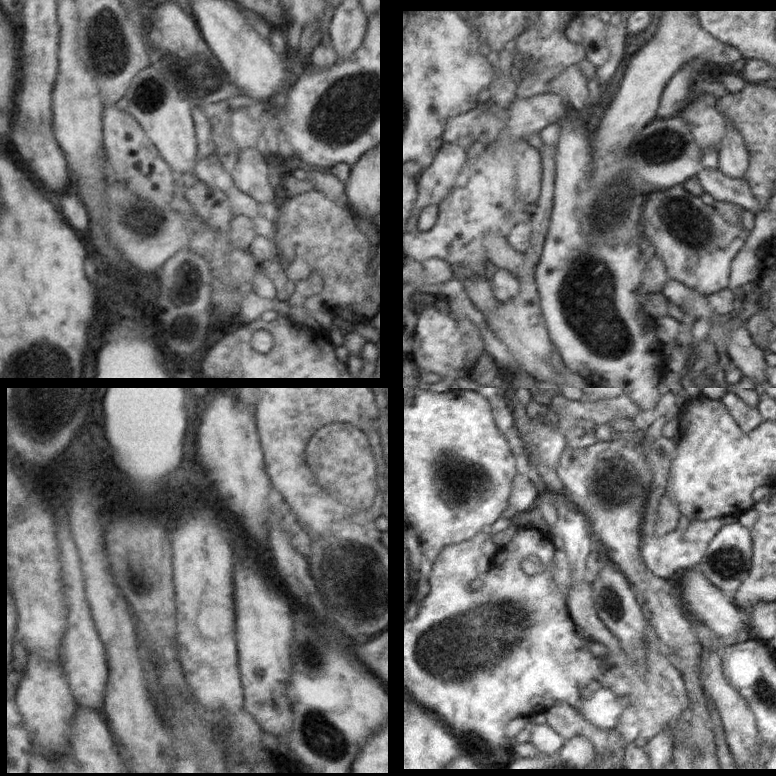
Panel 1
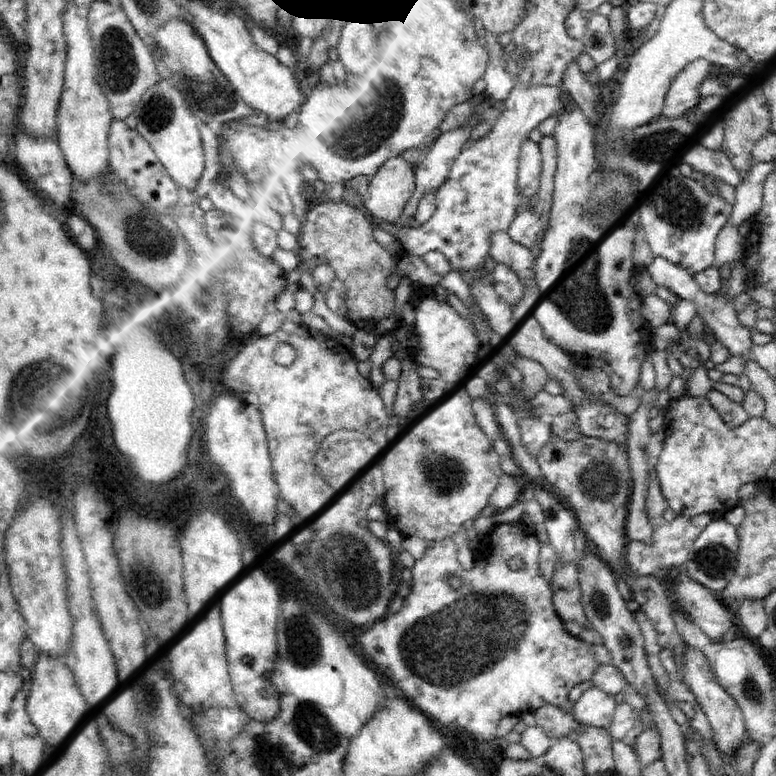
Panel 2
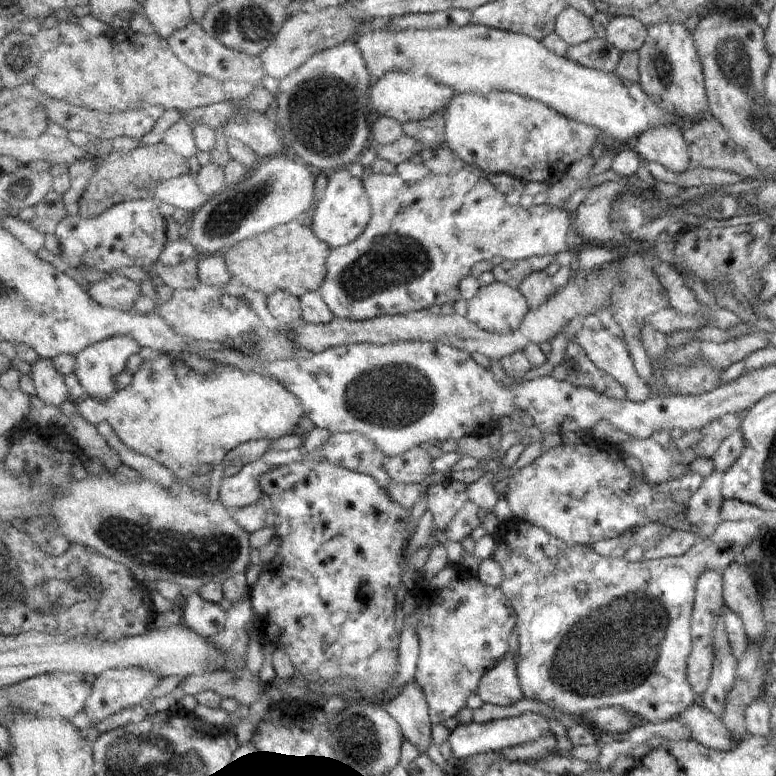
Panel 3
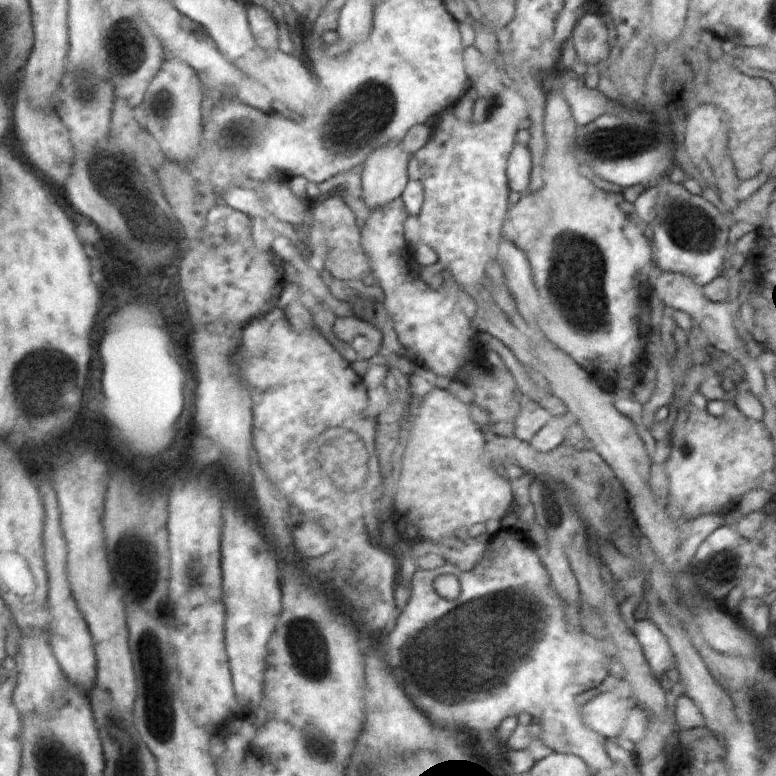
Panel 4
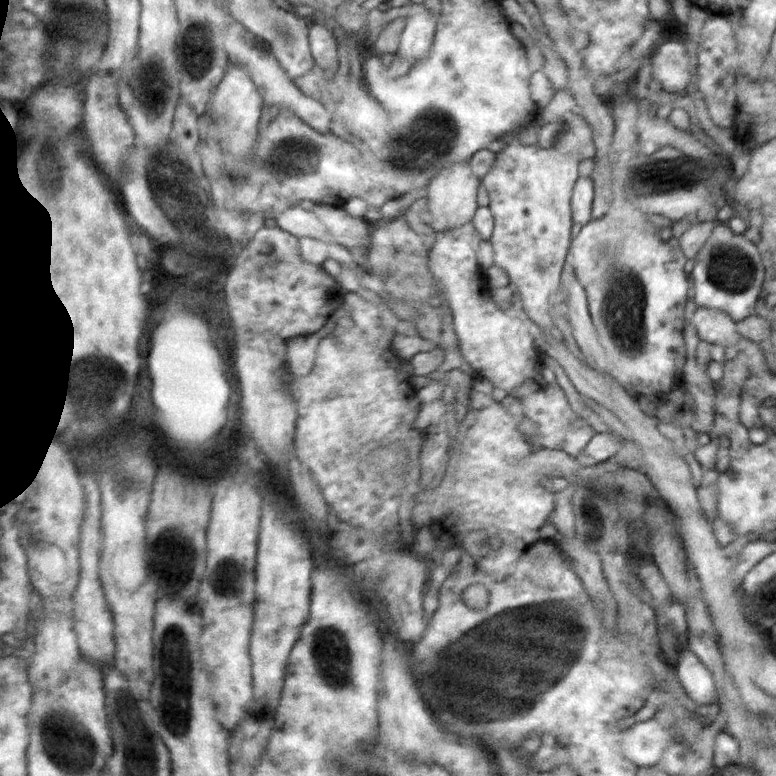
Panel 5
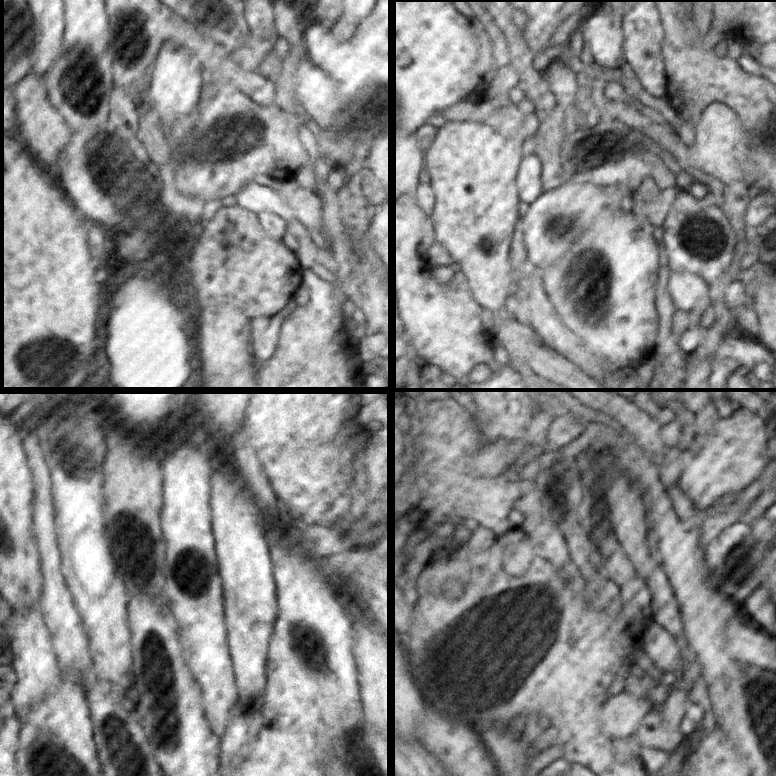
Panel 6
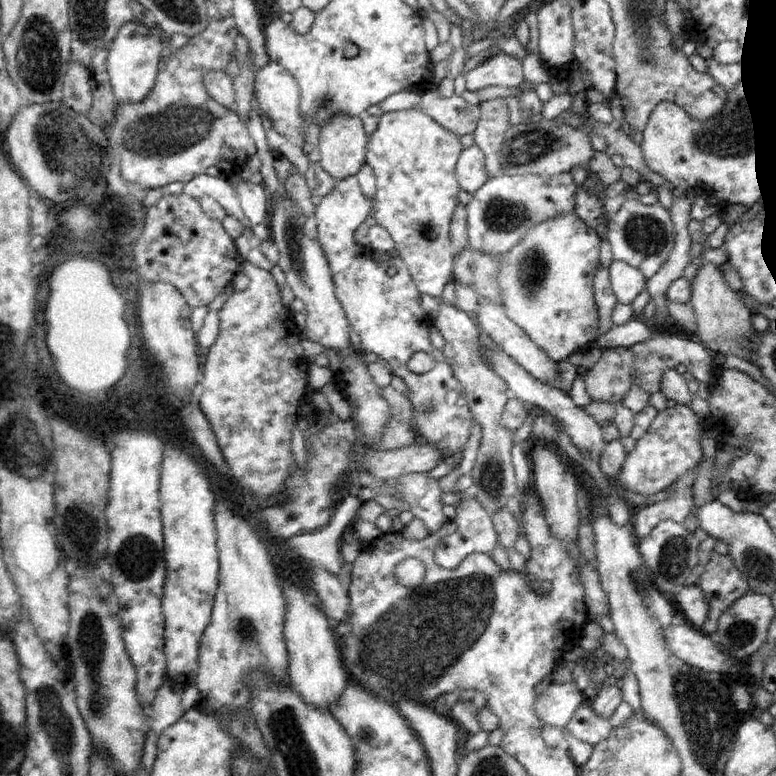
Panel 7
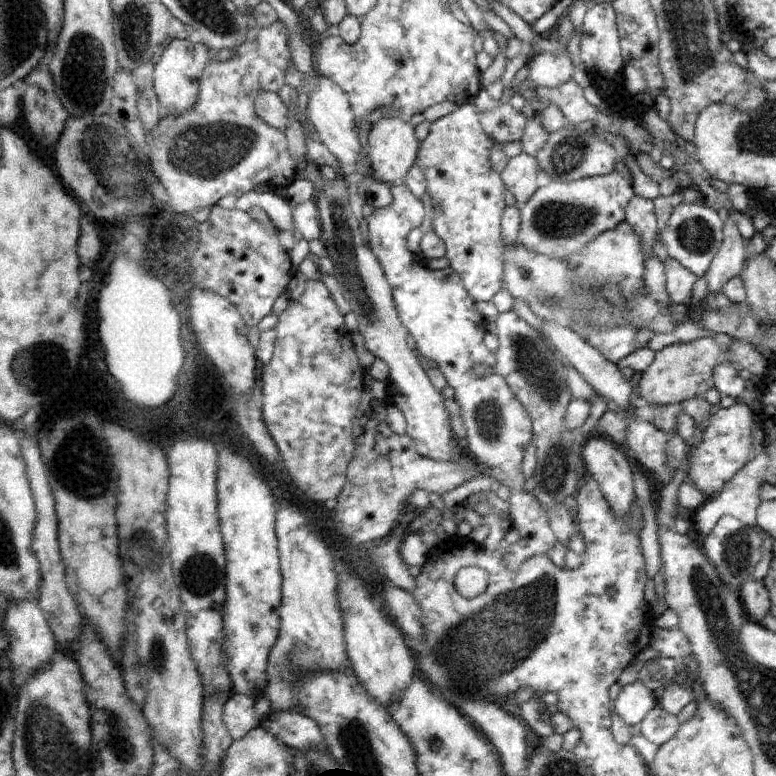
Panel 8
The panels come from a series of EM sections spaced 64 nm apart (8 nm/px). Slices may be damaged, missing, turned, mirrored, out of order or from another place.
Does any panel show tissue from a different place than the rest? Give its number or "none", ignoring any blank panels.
3

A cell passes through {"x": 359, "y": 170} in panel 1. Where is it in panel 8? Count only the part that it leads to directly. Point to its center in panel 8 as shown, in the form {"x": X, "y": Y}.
{"x": 393, "y": 144}

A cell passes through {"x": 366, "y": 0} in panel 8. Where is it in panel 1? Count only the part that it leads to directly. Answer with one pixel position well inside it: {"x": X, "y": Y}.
{"x": 349, "y": 28}

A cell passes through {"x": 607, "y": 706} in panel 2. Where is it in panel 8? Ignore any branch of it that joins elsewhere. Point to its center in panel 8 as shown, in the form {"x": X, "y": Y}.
{"x": 633, "y": 702}

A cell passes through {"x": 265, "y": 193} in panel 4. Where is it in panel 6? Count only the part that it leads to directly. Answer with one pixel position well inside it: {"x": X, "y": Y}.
{"x": 306, "y": 205}

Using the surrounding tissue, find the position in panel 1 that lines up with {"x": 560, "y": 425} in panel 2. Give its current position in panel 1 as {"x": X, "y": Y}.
{"x": 577, "y": 430}

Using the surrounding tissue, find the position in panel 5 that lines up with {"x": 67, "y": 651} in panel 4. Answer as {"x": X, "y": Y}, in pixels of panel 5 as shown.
{"x": 89, "y": 637}

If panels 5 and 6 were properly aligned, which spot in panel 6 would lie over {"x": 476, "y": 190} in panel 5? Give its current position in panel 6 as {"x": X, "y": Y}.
{"x": 419, "y": 166}

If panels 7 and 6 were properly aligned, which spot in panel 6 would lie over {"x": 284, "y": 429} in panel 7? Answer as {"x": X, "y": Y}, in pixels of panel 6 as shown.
{"x": 331, "y": 448}

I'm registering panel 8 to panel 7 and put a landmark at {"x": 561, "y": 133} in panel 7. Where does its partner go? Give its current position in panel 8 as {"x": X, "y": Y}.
{"x": 609, "y": 136}

